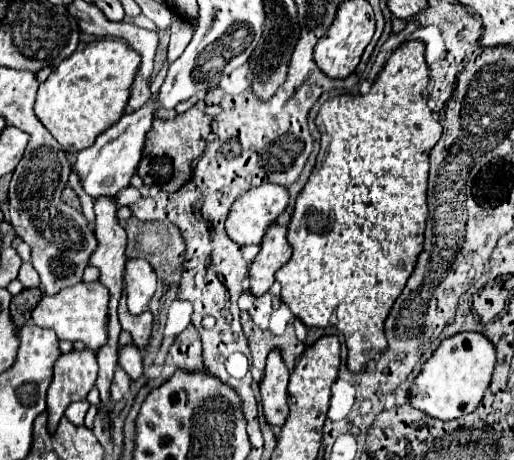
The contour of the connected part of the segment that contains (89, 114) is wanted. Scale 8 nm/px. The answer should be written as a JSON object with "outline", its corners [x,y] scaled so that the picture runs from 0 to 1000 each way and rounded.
{"outline":[[[185,87],[161,109],[142,113],[134,130],[123,130],[76,187],[68,252],[130,330],[150,335],[154,326],[173,322],[196,287],[232,265],[270,148],[274,122],[239,87]]]}

